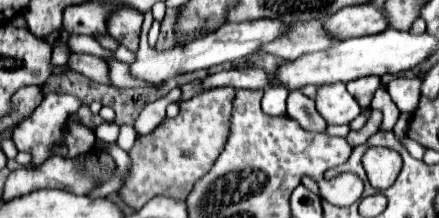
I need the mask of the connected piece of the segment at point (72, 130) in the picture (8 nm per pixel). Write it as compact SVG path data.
M68 122L66 126L66 142L62 146L56 148L56 154L64 156L64 158L76 158L80 152L88 154L94 146L94 132L88 130L86 126Z

